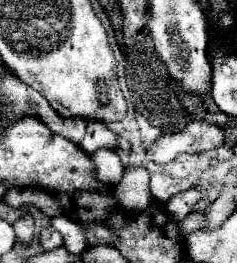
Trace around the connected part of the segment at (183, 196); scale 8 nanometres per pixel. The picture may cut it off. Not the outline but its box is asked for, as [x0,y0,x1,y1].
[167,189,197,223]

